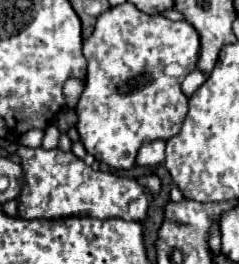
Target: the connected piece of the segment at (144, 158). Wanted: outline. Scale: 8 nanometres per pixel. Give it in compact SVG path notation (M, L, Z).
M163 140L149 142L149 144L143 144L141 146L141 150L137 154L137 164L139 166L157 168L163 162L165 162L165 142Z

